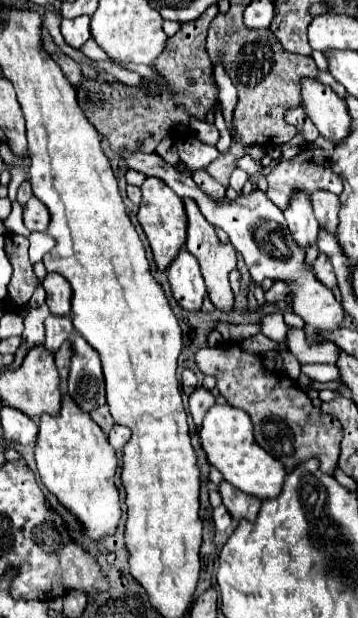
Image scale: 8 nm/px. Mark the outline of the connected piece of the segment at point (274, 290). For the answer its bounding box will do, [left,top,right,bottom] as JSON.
[265,280,291,304]

